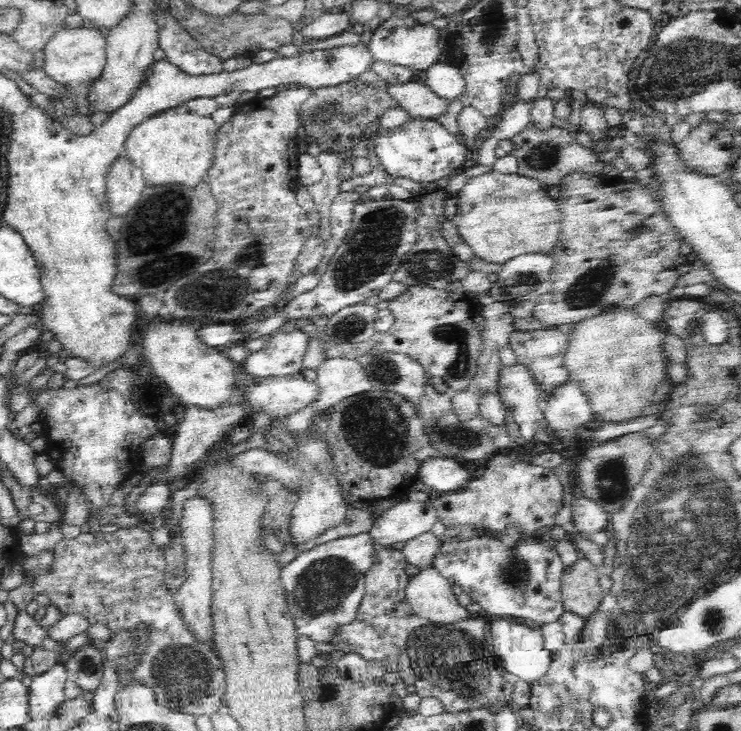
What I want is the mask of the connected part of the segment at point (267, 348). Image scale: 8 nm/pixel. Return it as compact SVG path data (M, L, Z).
M290 326L284 332L274 332L263 347L252 352L242 362L249 378L277 378L300 373L303 356L309 349L310 337L299 327Z

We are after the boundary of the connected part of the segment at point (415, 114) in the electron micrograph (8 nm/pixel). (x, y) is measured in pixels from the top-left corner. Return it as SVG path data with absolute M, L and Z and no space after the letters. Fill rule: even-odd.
M413 81L404 86L397 84L386 86L390 97L414 119L440 121L447 114L447 101L434 94L425 84Z

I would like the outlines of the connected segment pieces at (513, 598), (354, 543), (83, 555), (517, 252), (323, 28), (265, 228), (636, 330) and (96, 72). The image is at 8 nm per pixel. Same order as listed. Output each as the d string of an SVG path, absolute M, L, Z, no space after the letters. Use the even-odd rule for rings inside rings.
M468 531L463 535L443 542L431 567L452 585L460 586L472 602L480 604L482 614L492 618L524 618L538 627L559 620L565 611L561 579L567 568L548 535L520 537L512 546L490 532Z
M368 533L347 535L327 544L318 544L312 550L299 552L298 556L281 571L288 607L294 617L298 633L308 636L314 642L328 642L338 627L350 624L356 618L359 604L365 596L366 574L377 560L378 553L374 550L374 544Z
M136 527L120 528L116 532L93 532L82 534L76 538L62 540L54 546L54 560L50 570L36 570L30 583L34 595L43 594L50 598L51 603L60 610L61 614L80 613L88 617L90 624L96 621L108 621L110 636L118 629L130 629L133 636L133 650L127 657L127 664L132 665L132 678L144 681L154 689L157 701L164 706L177 706L178 710L190 714L210 714L212 710L220 710L219 698L225 694L225 672L222 660L218 659L216 644L208 647L196 643L186 630L181 616L178 614L171 592L165 584L166 564L163 548L159 548L153 541L150 531L144 532ZM144 622L148 631L148 647L137 656L139 644L136 640L136 628Z
M491 172L469 178L468 183L458 192L457 212L452 219L457 226L459 237L474 251L482 262L504 265L522 254L548 254L558 246L562 232L562 214L558 200L548 195L547 188L534 178L518 174Z
M346 10L340 13L325 12L322 13L314 22L304 26L297 33L296 42L312 42L312 40L323 40L336 34L340 34L351 28L349 14Z
M283 86L281 91L278 91L278 93L271 98L266 99L257 96L240 107L235 108L234 114L232 114L222 126L218 127L215 146L216 156L214 156L215 166L212 168L208 177L211 193L218 203L215 217L217 225L214 230L214 244L216 244L216 246L214 246L214 256L210 258L210 262L200 262L198 274L188 274L188 276L180 278L178 282L174 282L174 286L170 286L166 292L160 295L163 304L166 305L169 310L169 314L172 314L172 318L208 318L210 322L229 323L230 321L250 318L250 316L261 313L265 307L283 301L280 300L280 296L288 290L286 286L288 286L290 274L295 270L296 257L300 254L301 248L304 246L308 235L313 232L313 226L310 224L306 211L296 202L296 191L300 186L297 172L297 162L300 155L297 108L310 97L310 94L310 88L307 88L307 86Z
M633 309L616 310L574 325L570 335L570 344L565 354L565 364L569 372L569 380L575 382L577 387L588 399L595 423L634 421L642 418L642 410L648 408L656 396L656 388L667 378L665 354L662 343L665 331L661 326L654 326L640 319Z
M63 26L44 46L43 72L62 85L98 79L106 64L106 38L97 28Z

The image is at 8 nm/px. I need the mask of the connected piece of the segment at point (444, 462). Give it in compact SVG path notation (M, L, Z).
M450 457L428 458L418 470L417 480L436 492L450 493L462 490L477 473L468 470L465 463Z

